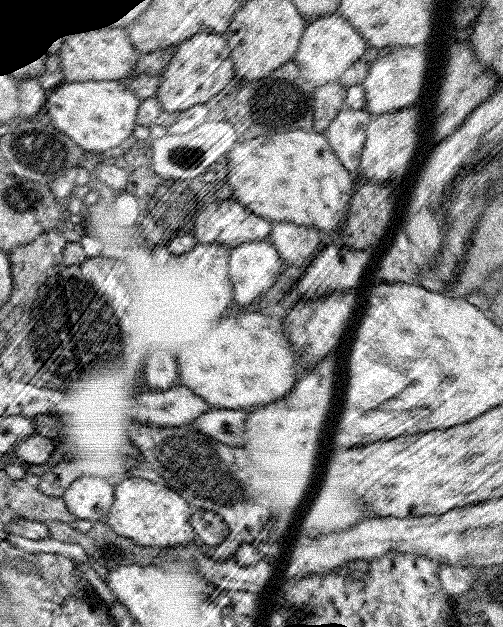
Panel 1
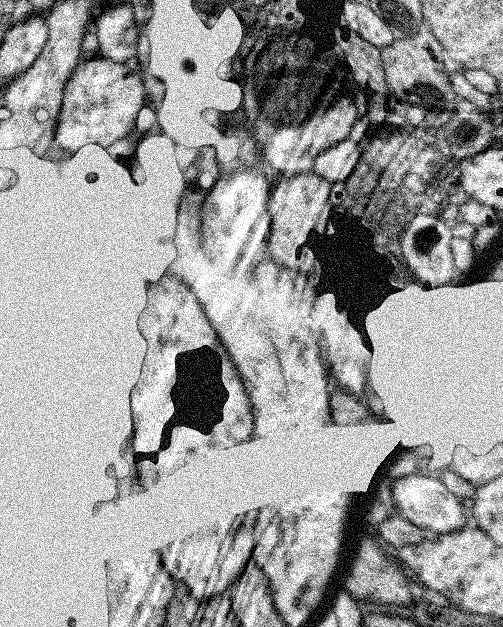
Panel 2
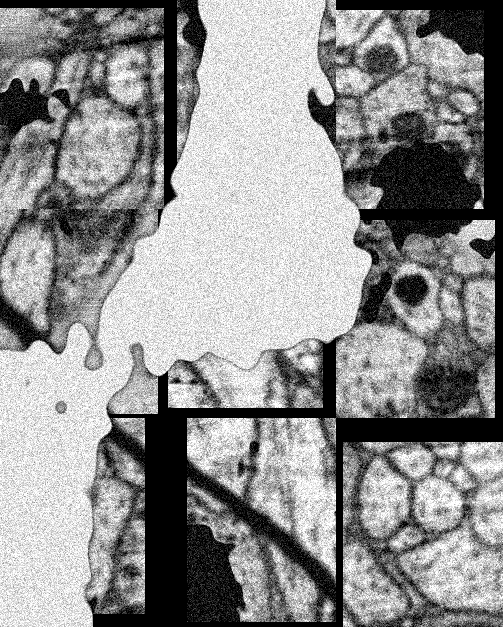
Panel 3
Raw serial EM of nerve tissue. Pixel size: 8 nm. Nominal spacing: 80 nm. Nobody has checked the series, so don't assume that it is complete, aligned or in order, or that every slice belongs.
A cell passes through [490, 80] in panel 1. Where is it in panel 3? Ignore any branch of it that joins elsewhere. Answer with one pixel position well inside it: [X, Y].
[376, 603]

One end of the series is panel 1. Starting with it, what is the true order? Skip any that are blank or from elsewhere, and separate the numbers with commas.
1, 3, 2

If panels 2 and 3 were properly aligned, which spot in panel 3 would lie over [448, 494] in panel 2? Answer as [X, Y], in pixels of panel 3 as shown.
[454, 489]

